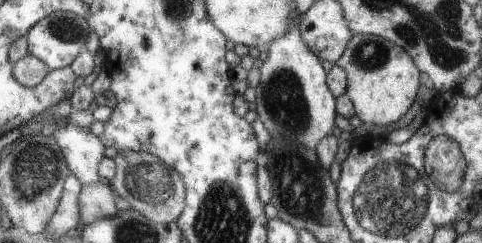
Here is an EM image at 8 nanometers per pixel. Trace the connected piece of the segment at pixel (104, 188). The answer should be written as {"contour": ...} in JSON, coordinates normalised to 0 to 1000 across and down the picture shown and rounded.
{"contour":[[[222,749],[174,757],[168,786],[168,881],[172,926],[191,922],[207,897],[230,897],[245,872],[243,802]]]}

